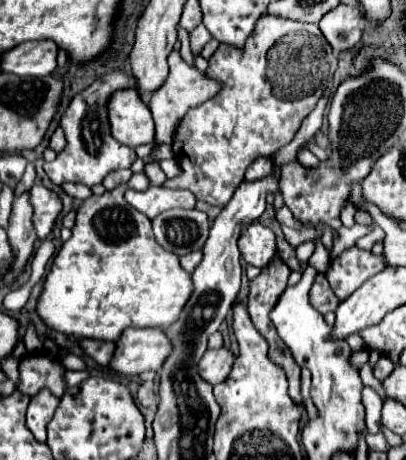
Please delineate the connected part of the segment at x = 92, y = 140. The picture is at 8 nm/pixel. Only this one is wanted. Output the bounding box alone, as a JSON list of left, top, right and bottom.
[44,68,136,186]

